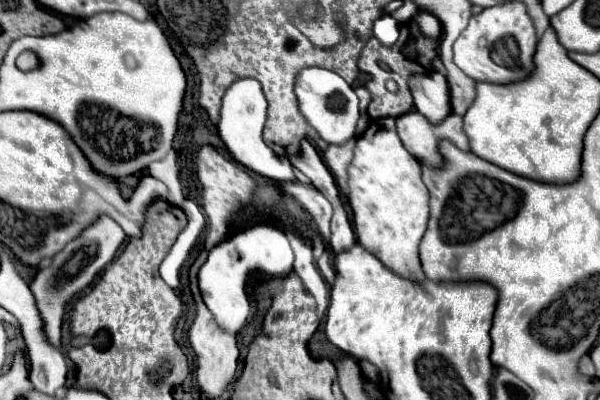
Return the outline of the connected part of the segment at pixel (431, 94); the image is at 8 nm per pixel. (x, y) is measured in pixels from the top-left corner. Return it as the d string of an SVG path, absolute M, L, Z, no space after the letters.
M439 72L429 74L413 74L409 80L409 88L415 100L415 110L421 112L429 122L437 124L451 112L451 94L447 86L447 78Z

